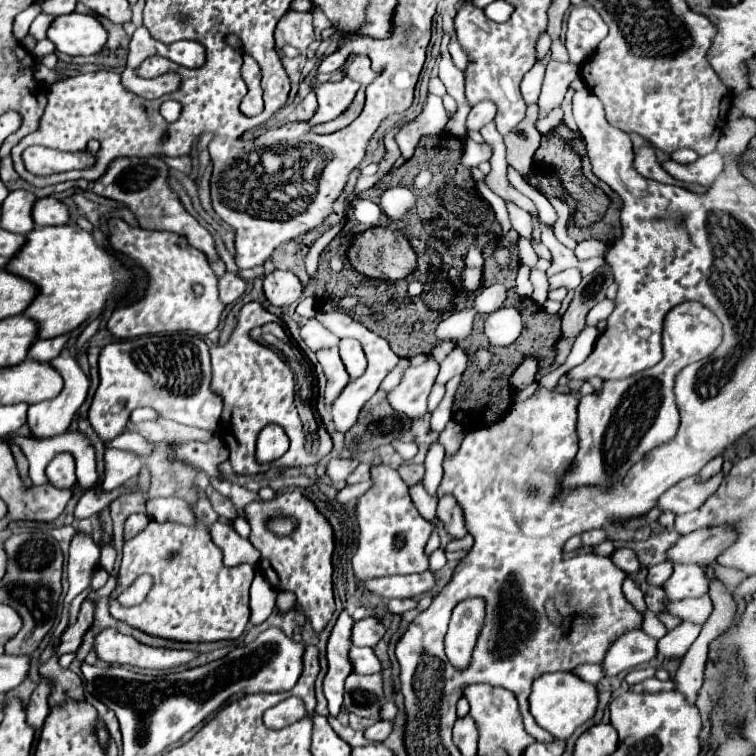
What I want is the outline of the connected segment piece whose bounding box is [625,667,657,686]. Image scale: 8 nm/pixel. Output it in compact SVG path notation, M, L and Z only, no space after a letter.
M654 667L633 670L625 677L625 681L629 686L632 686L643 681L644 679L655 676L656 671L657 668Z

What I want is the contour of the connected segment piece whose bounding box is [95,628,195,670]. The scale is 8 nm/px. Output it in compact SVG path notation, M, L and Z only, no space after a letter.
M105 628L95 638L95 652L109 664L131 664L139 668L173 668L195 658L189 650L149 648L133 640L131 636L119 634L115 628Z

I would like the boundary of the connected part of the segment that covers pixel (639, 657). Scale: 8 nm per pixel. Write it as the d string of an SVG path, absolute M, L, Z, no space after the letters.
M627 630L621 638L613 640L613 646L605 652L601 662L605 676L615 676L623 670L631 670L639 664L647 664L657 656L657 640L647 636L643 630Z

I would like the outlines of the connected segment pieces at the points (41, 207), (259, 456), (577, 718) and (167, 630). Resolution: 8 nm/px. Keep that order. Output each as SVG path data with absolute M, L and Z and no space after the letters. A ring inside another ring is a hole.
M41 198L33 208L33 220L37 226L55 226L69 222L69 208L61 200Z
M269 424L261 430L259 442L256 443L256 459L259 463L274 461L287 452L289 448L289 438L285 430L277 424Z
M553 672L553 674L543 674L537 678L531 686L529 694L529 712L533 714L535 722L547 730L553 738L563 738L567 740L577 726L593 718L597 710L597 686L587 684L579 680L571 672Z
M151 520L141 534L127 540L123 546L119 586L109 600L109 608L113 618L165 640L191 644L237 640L245 632L249 620L251 582L253 568L247 564L227 568L223 564L223 552L209 538L209 532L201 522L195 526L181 526ZM141 574L149 574L153 578L147 598L131 608L119 606L119 592L133 584Z

